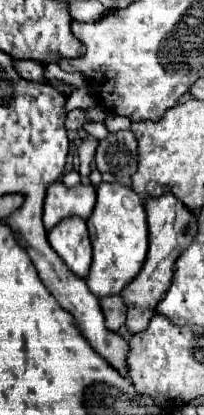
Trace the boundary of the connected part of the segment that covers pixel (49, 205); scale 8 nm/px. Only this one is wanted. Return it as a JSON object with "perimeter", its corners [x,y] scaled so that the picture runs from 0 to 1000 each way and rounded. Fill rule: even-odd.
{"perimeter":[[[294,434],[245,448],[216,487],[216,549],[255,554],[275,540],[294,540],[324,525],[382,520],[402,530],[431,530],[471,492],[471,458],[451,448],[373,448],[324,453]]]}

